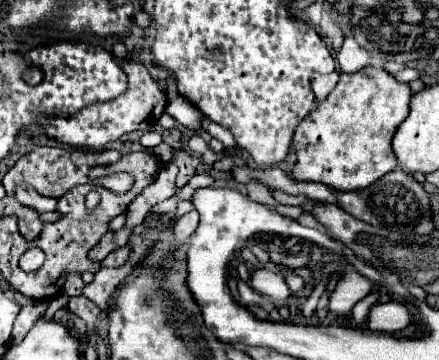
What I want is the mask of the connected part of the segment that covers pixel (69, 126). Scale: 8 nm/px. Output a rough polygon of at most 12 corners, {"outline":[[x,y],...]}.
{"outline":[[125,65],[129,87],[67,119],[49,137],[105,147],[155,123],[167,97],[143,65]]}

